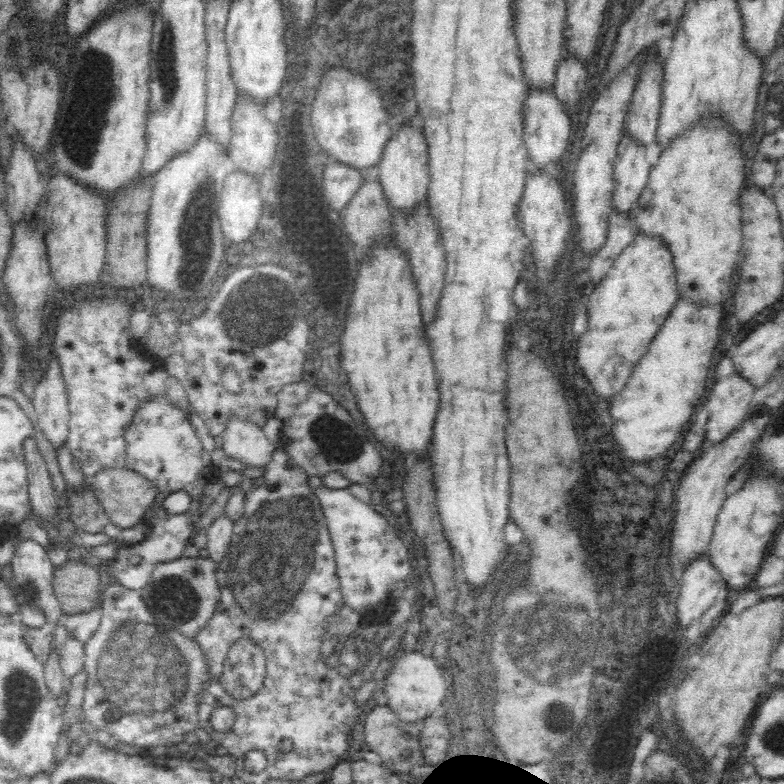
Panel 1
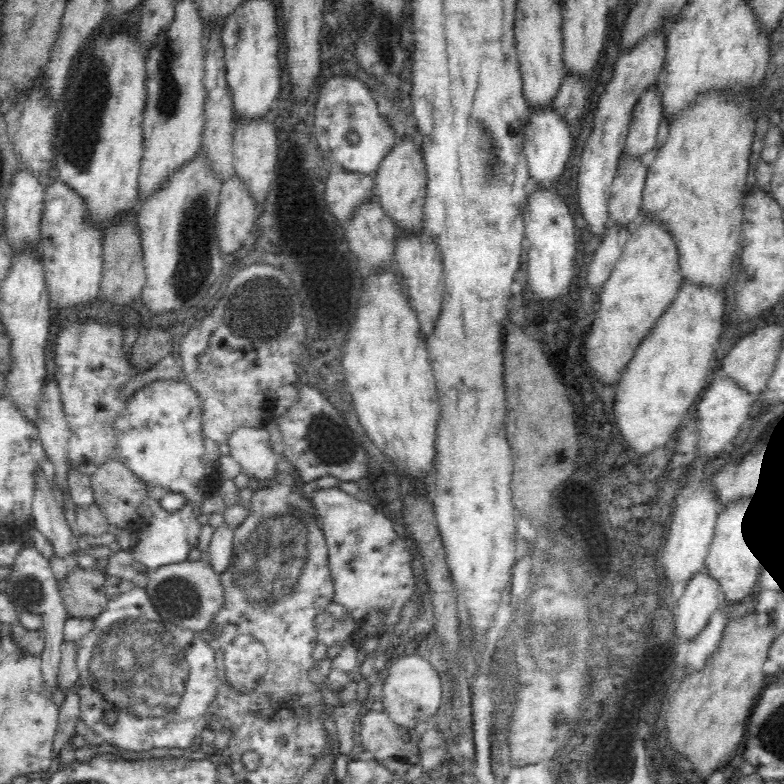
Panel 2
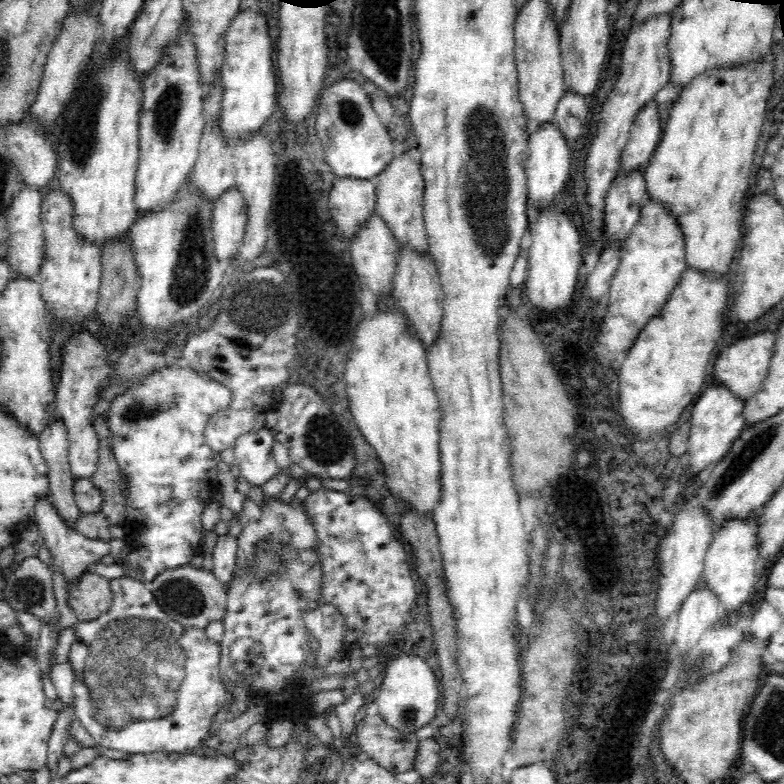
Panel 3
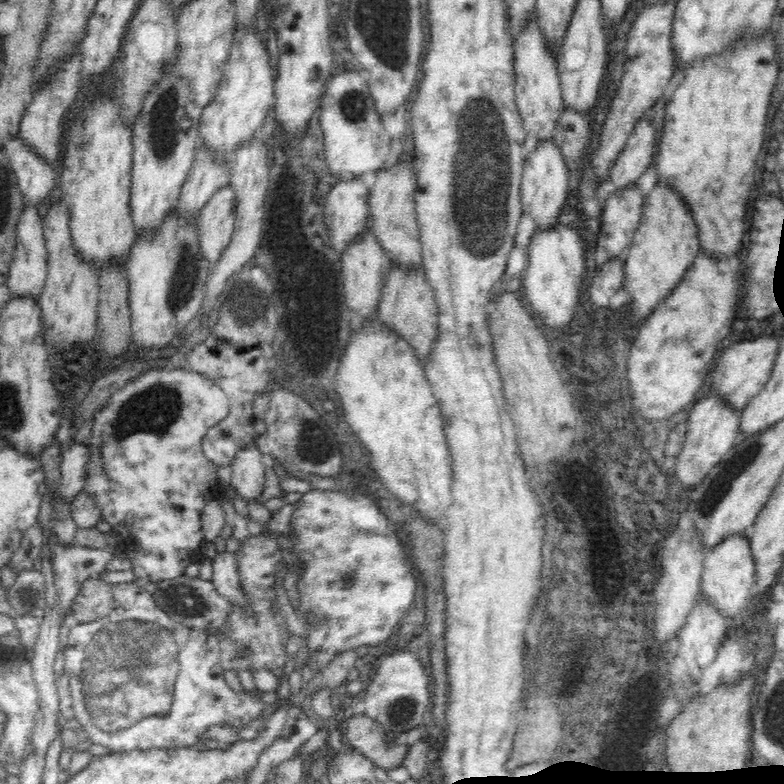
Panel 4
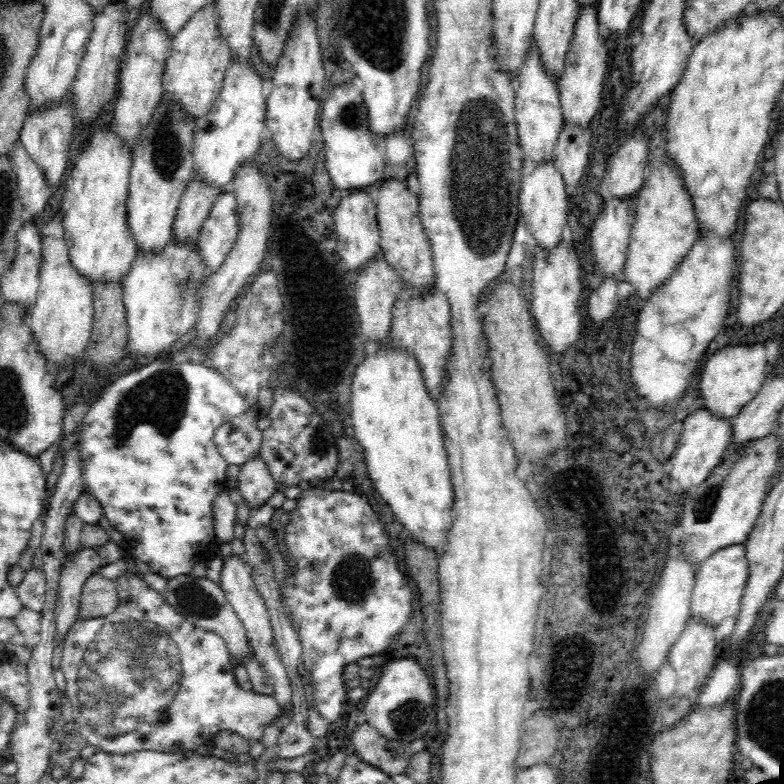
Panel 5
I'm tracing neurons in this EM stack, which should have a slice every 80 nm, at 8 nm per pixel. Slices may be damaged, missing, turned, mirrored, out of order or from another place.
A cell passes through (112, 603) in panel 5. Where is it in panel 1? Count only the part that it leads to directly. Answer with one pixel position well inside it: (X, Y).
(76, 584)

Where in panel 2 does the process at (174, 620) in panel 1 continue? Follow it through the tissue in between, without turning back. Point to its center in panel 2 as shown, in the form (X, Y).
(188, 594)

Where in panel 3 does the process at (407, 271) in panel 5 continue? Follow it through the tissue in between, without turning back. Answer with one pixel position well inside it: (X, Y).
(401, 186)

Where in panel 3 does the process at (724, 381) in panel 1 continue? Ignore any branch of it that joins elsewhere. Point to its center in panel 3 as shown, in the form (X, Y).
(718, 418)

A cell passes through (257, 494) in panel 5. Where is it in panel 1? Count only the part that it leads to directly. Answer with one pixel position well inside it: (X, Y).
(244, 441)

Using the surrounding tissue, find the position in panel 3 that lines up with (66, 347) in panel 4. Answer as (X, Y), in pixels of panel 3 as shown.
(64, 340)

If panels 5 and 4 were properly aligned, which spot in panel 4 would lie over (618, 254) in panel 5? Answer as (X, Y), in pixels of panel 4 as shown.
(622, 252)

